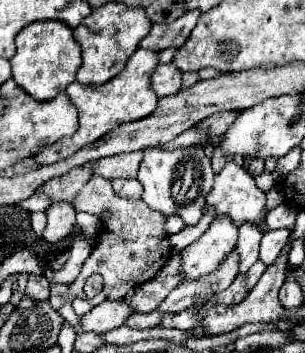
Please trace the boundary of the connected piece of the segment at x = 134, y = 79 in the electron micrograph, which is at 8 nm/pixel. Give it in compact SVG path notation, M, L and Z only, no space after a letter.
M137 49L127 67L115 75L113 79L109 79L103 85L83 85L79 81L73 81L65 93L71 97L71 101L75 103L75 107L79 109L79 129L73 137L67 137L59 143L53 143L51 147L45 147L43 151L39 151L39 155L35 155L39 165L47 165L47 163L55 163L61 159L67 159L69 155L73 155L75 151L79 151L81 147L101 139L105 133L109 133L111 129L127 123L127 121L137 121L143 119L147 115L151 115L157 107L157 93L151 89L151 75L159 65L159 51L149 51L149 49Z

